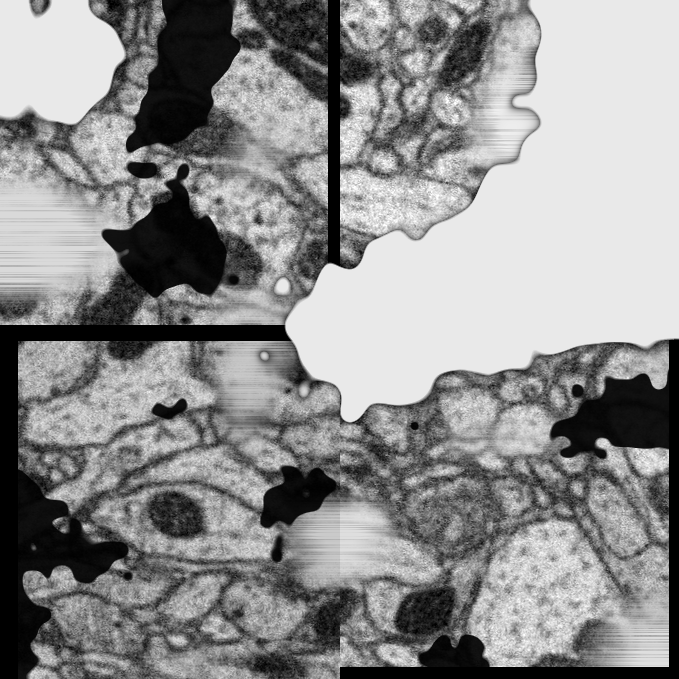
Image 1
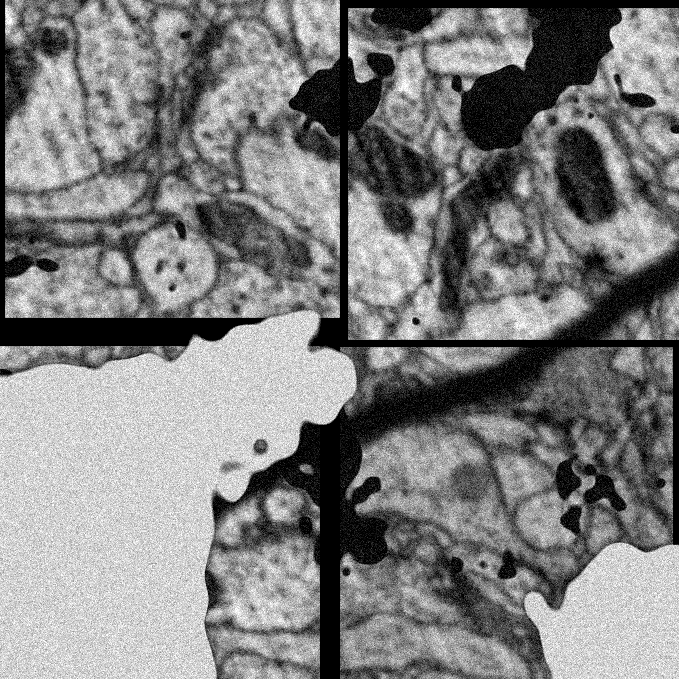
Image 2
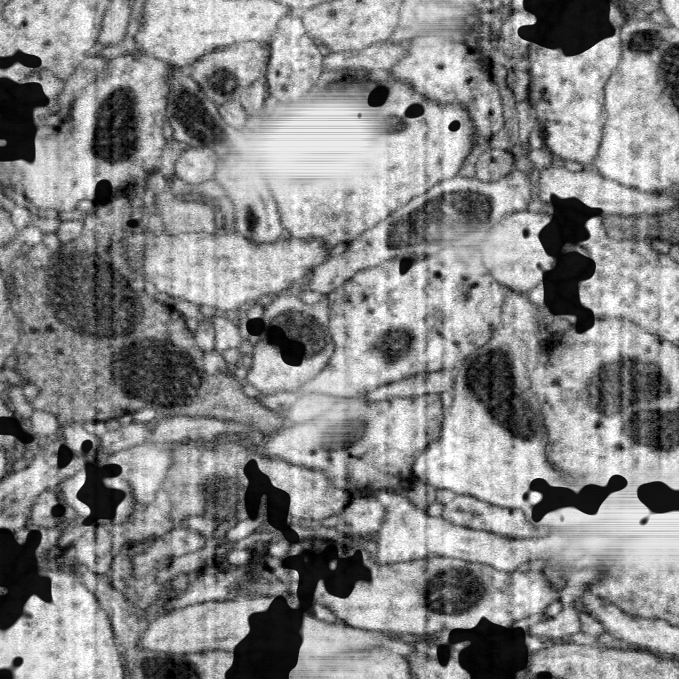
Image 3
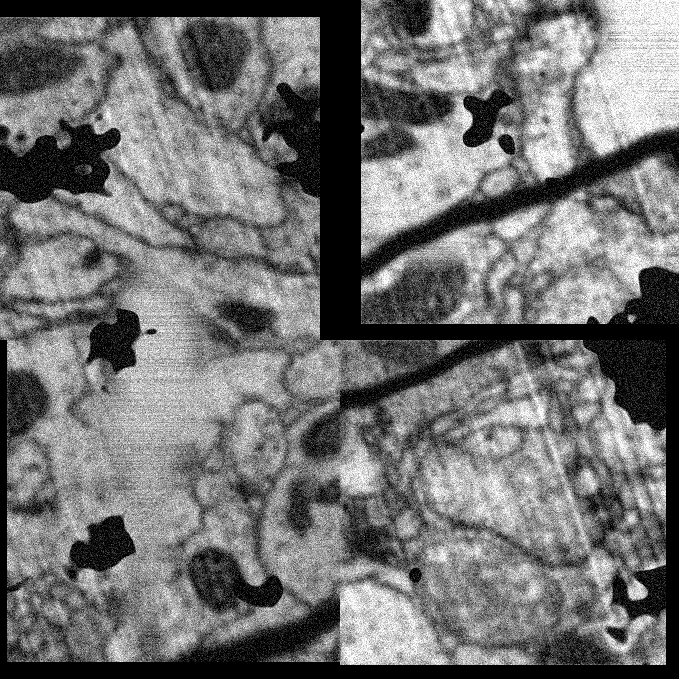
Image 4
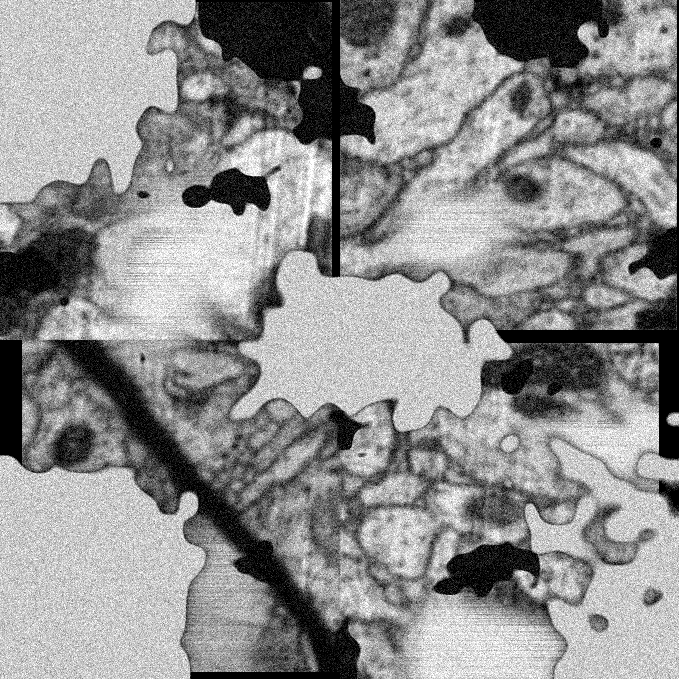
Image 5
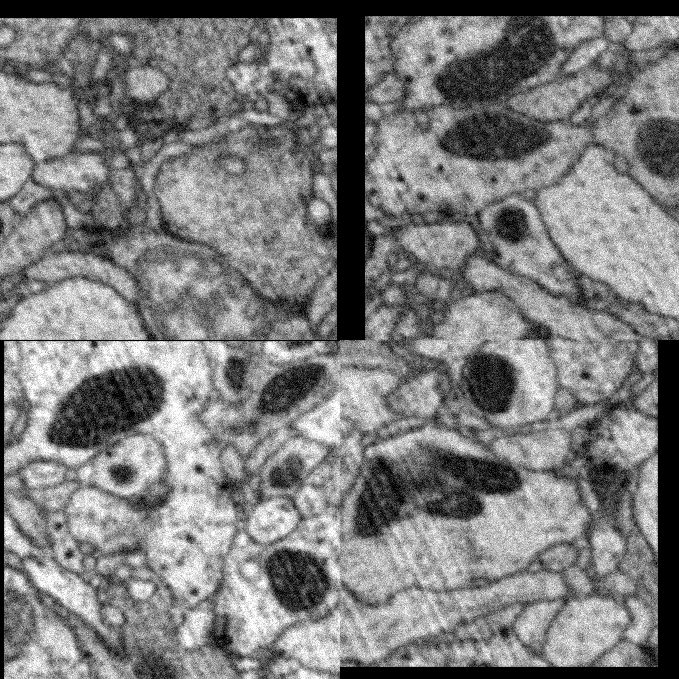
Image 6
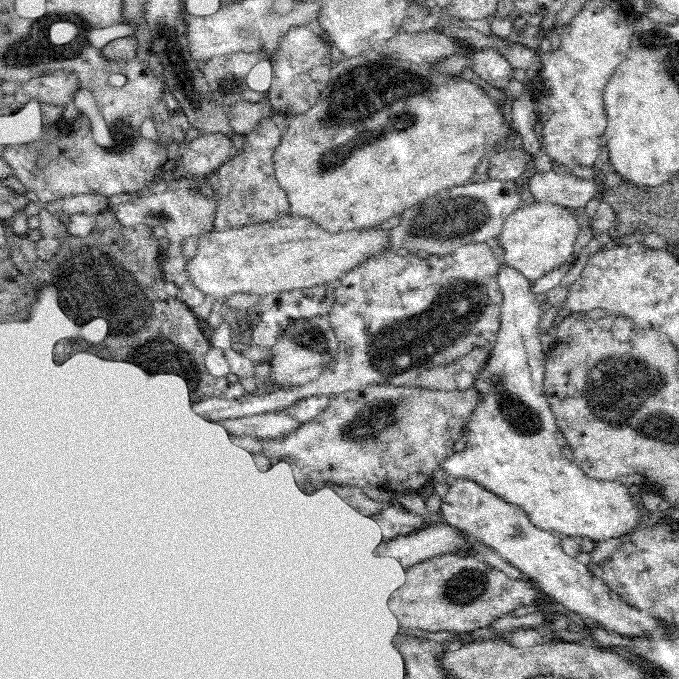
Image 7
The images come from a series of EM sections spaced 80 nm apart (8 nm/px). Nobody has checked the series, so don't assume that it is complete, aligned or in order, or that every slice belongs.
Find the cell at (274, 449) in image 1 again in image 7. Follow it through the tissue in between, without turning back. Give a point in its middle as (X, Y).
(394, 522)

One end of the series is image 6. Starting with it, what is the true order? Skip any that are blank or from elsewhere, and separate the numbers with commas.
6, 4, 5, 7, 1, 3, 2

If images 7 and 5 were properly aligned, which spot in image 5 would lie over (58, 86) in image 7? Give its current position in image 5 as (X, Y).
(198, 362)

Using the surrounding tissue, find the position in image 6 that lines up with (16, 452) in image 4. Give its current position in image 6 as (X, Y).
(123, 446)

